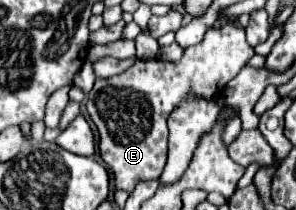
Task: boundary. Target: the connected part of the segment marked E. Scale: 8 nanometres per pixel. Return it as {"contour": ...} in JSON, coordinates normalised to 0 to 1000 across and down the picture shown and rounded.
{"contour":[[[784,110],[750,119],[736,138],[703,138],[696,176],[622,243],[615,281],[601,290],[547,290],[547,281],[466,281],[432,338],[372,367],[372,376],[324,376],[311,433],[297,443],[291,519],[311,567],[311,586],[331,614],[331,710],[338,748],[365,786],[365,805],[385,833],[385,910],[426,910],[446,919],[453,881],[466,862],[520,862],[541,843],[554,776],[561,776],[561,671],[568,671],[568,605],[561,567],[568,548],[615,500],[635,462],[662,471],[723,471],[770,386],[784,386],[811,329],[831,319],[845,271],[858,262],[858,233],[838,214],[824,176],[824,129],[797,129]]]}

